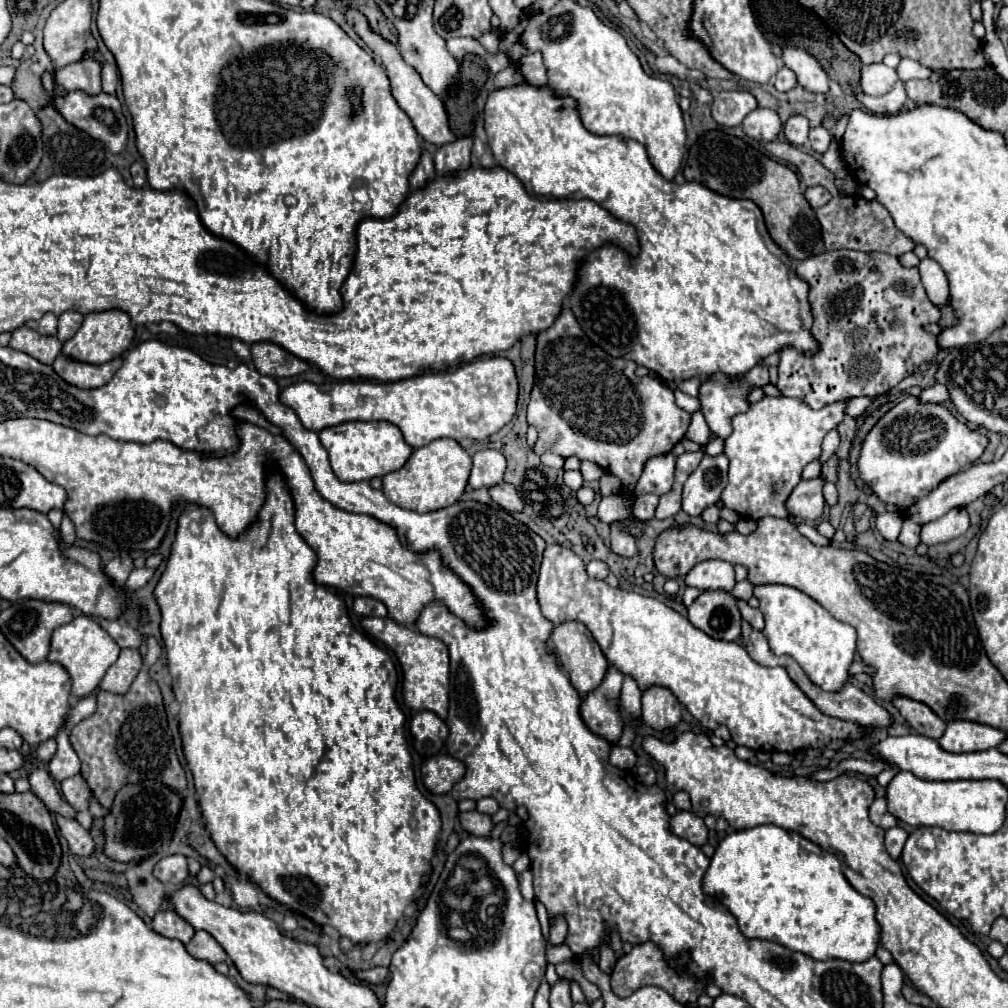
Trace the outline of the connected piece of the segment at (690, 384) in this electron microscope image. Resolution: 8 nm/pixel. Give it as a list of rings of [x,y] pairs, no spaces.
[[[690,378],[690,380],[684,380],[678,384],[678,388],[684,392],[684,394],[690,394],[690,396],[698,396],[698,390],[700,386],[706,382],[706,378]]]

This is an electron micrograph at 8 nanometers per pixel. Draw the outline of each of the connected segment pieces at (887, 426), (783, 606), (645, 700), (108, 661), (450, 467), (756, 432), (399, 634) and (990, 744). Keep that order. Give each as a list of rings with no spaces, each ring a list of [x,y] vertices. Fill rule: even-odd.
[[[906,396],[890,408],[874,428],[864,436],[858,472],[864,484],[884,502],[904,514],[918,498],[928,496],[942,480],[972,464],[988,448],[988,438],[970,430],[942,404],[920,402],[918,396]]]
[[[758,584],[754,586],[754,596],[760,600],[760,610],[766,622],[762,632],[768,638],[772,652],[778,656],[792,656],[822,690],[840,690],[848,680],[848,666],[856,652],[856,630],[832,618],[826,608],[798,588],[784,584]]]
[[[650,686],[642,692],[642,718],[656,730],[668,730],[680,722],[678,698],[662,686]]]
[[[76,616],[70,624],[54,630],[48,660],[58,662],[66,668],[66,672],[72,678],[72,696],[84,698],[84,696],[90,696],[98,688],[108,668],[118,660],[118,654],[120,654],[118,644],[110,638],[106,630],[100,628],[96,620],[88,616]]]
[[[438,438],[422,448],[416,448],[408,462],[382,478],[382,492],[394,504],[416,512],[430,512],[452,506],[464,492],[472,468],[470,454],[452,438]]]
[[[764,396],[760,402],[750,404],[746,412],[736,414],[732,418],[734,432],[724,440],[724,454],[730,460],[730,482],[720,496],[724,506],[752,520],[764,516],[788,518],[784,500],[800,482],[802,468],[820,458],[824,436],[844,418],[844,404],[812,410],[802,400]]]
[[[362,618],[362,626],[370,636],[384,642],[398,656],[404,674],[404,682],[402,682],[404,704],[416,712],[430,710],[444,720],[448,712],[448,688],[450,688],[450,656],[446,644],[438,638],[420,634],[414,626],[402,626],[392,618],[386,620]]]
[[[952,720],[948,722],[944,734],[938,738],[938,744],[946,752],[976,752],[996,748],[1006,734],[988,724],[970,722],[970,720]]]

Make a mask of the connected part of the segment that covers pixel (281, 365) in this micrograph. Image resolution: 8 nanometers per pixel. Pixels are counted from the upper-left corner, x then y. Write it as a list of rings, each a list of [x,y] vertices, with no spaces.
[[[272,342],[254,344],[252,358],[254,358],[254,366],[258,368],[258,372],[272,376],[272,378],[298,376],[312,368],[306,360],[290,354],[288,350],[284,350],[278,344],[272,344]]]

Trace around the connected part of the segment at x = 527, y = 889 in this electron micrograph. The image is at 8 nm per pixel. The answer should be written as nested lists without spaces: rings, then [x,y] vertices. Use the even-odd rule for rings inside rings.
[[[526,870],[520,874],[520,892],[526,900],[534,900],[534,890],[532,890],[532,872]]]

